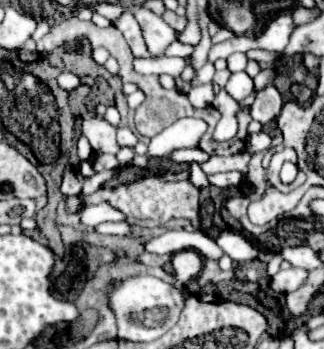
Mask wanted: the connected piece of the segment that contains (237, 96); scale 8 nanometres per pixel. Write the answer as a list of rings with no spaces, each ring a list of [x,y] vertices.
[[[245,71],[236,72],[231,74],[225,90],[238,102],[254,92],[254,82]]]

